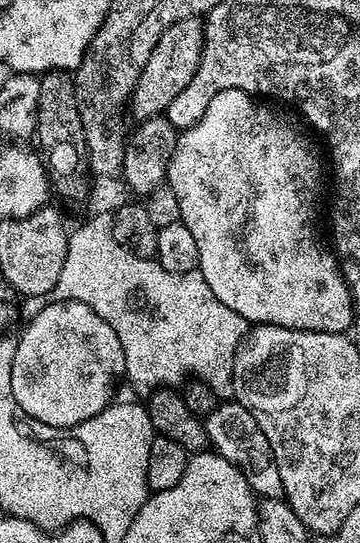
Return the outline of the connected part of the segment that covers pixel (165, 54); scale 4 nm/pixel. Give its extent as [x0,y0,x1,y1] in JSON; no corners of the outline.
[130,17,205,120]

